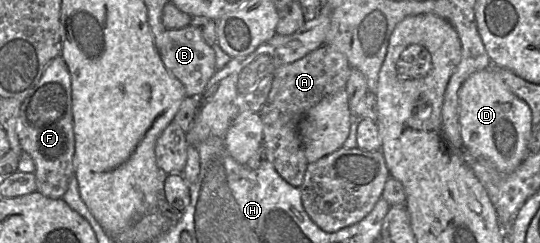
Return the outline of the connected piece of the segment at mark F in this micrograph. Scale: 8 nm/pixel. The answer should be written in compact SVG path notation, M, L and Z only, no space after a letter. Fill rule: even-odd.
M61 54L44 69L37 84L22 100L17 121L17 135L22 151L27 152L35 164L36 191L51 199L60 199L65 194L69 180L74 176L75 139L72 115L71 76Z

